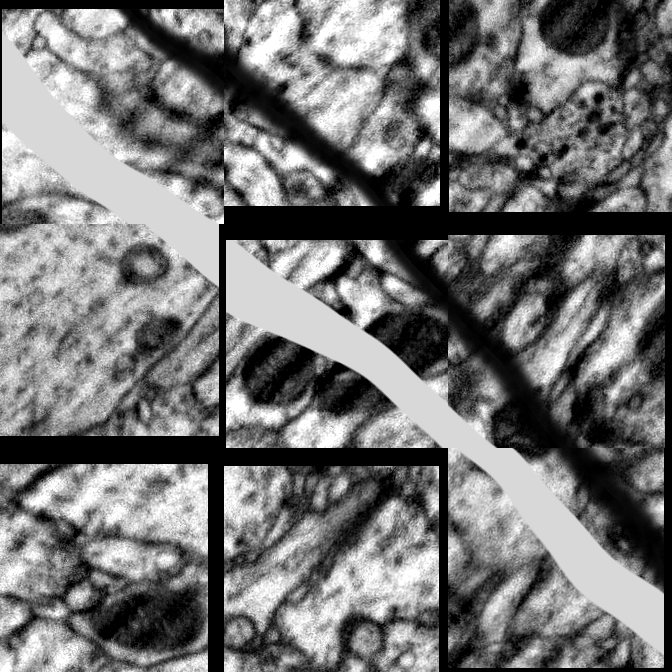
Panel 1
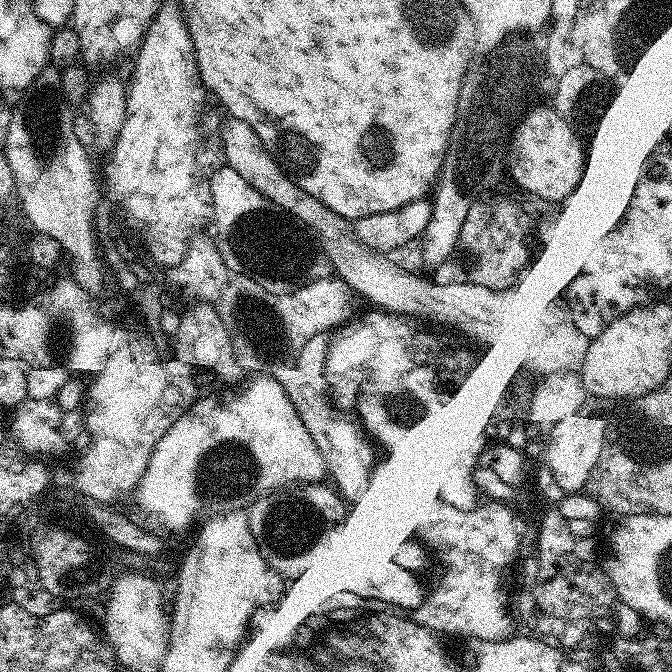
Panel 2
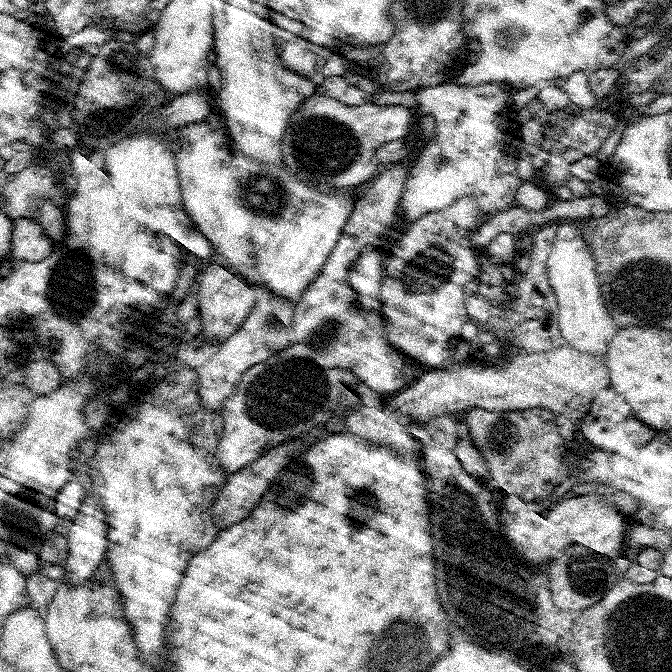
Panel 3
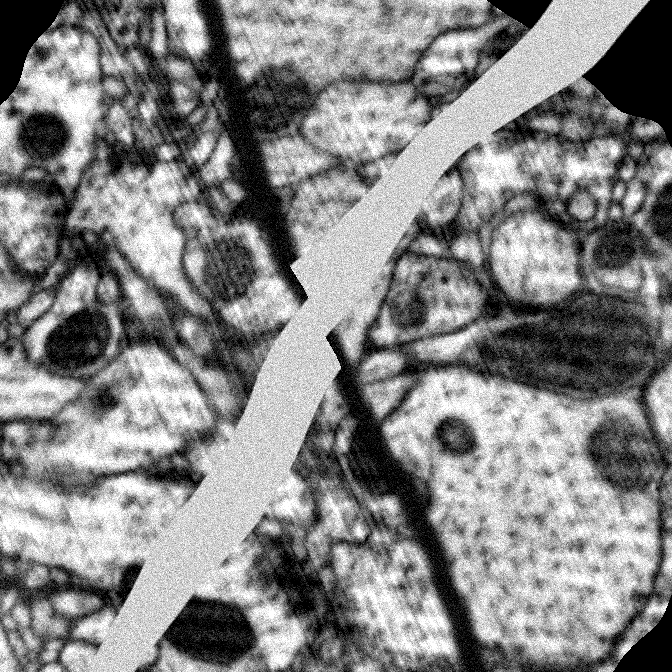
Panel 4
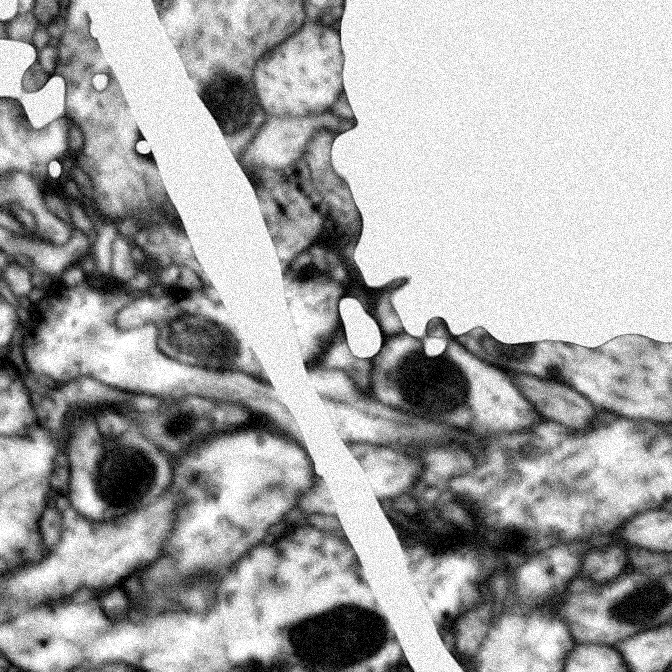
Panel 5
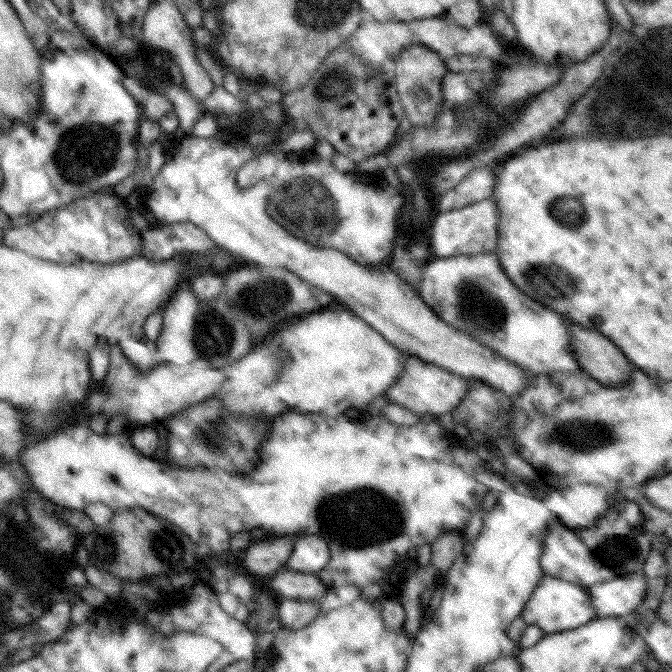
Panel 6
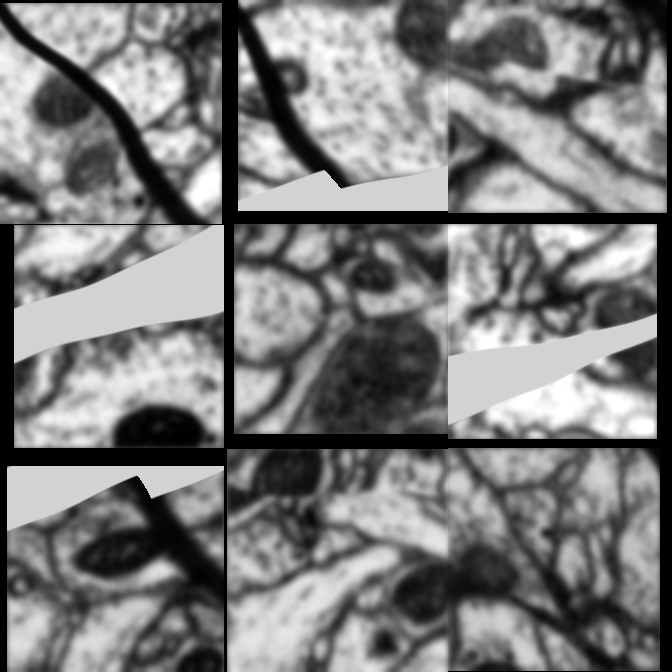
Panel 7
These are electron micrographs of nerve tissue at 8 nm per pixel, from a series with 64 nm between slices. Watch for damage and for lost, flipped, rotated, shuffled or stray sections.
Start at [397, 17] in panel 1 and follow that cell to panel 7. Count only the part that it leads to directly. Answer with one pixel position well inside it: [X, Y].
[135, 88]

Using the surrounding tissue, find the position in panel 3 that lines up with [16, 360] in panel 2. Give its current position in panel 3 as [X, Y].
[31, 260]

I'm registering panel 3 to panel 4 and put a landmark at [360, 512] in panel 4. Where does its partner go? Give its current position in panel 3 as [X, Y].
[226, 395]

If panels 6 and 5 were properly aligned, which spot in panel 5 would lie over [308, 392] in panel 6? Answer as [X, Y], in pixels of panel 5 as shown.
[233, 517]

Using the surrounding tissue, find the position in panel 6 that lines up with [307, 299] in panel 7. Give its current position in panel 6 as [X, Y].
[590, 7]

